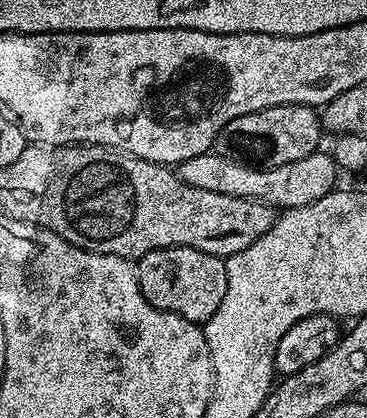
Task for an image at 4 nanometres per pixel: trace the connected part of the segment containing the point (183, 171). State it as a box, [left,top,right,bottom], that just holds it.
[178,153,338,209]

